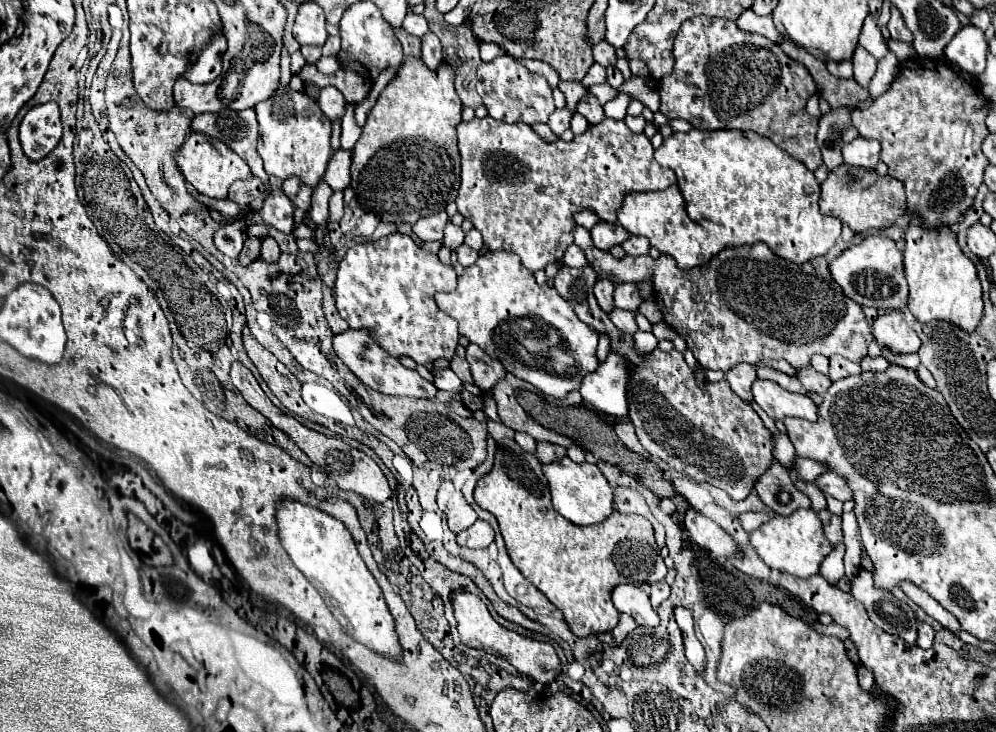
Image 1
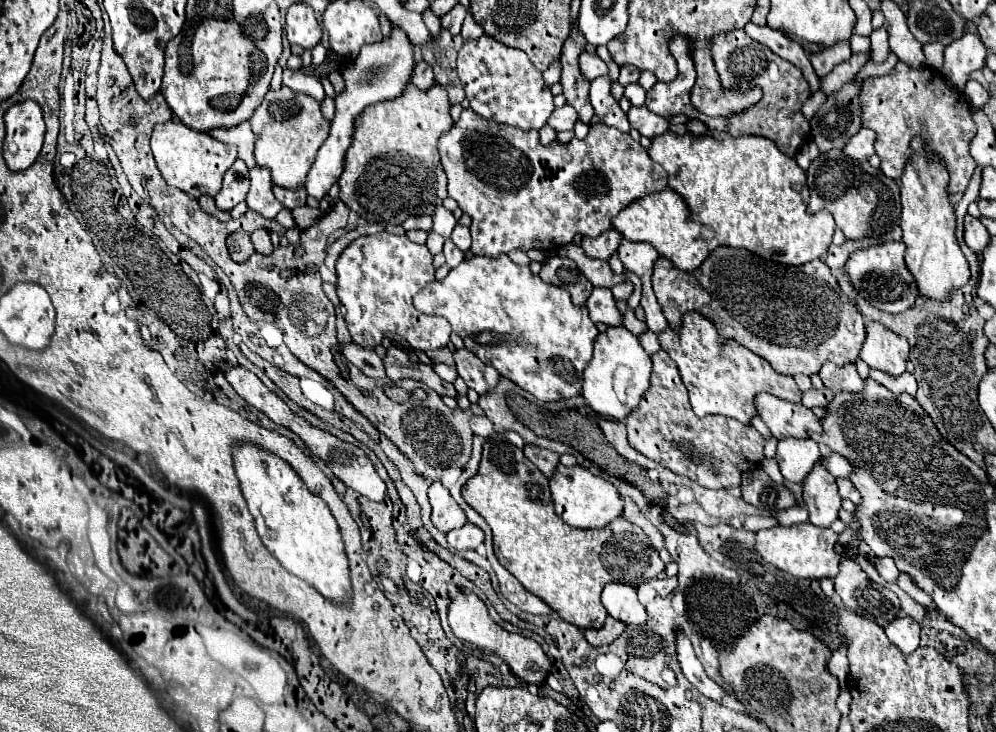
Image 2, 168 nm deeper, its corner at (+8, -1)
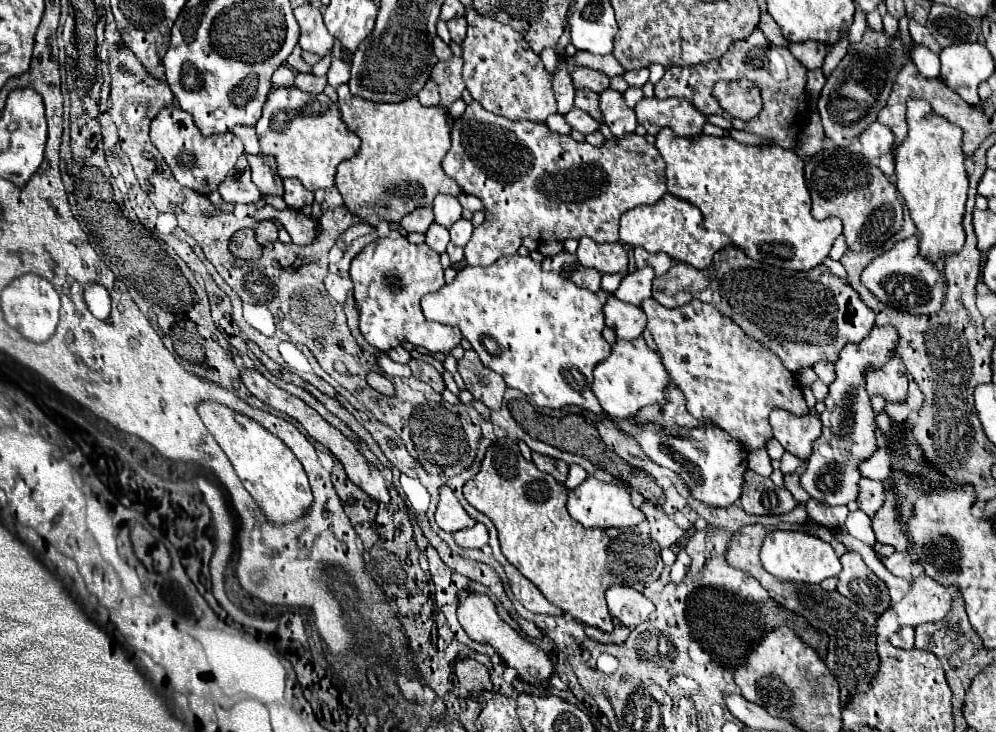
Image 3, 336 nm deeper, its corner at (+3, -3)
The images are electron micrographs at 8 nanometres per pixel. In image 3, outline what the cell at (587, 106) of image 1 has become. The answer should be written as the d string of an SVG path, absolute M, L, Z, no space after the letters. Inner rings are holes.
M576 90L576 100L574 106L590 114L594 120L602 120L600 108L598 108L598 94L592 90Z

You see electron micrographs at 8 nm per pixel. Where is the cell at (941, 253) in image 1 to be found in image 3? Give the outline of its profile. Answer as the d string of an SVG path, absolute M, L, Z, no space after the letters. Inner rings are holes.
M910 100L906 120L908 120L908 136L896 150L896 186L910 210L910 218L914 226L918 228L920 256L928 258L932 264L938 264L940 258L960 252L964 244L962 216L968 194L968 176L962 154L962 130L956 124L944 120L942 116L936 116L926 100Z

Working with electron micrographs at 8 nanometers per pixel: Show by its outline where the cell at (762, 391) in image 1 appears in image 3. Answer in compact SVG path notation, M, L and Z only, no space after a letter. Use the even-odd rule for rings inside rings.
M774 408L774 412L770 412L770 426L774 438L784 446L784 450L796 454L802 460L810 456L814 440L818 440L822 434L822 422L818 416L794 416L782 408Z

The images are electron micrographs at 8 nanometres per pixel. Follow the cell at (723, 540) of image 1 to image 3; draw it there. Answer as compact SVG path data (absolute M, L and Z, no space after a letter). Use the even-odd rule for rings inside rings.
M752 524L752 544L740 542L740 534L734 534L726 552L726 562L732 568L738 568L750 576L754 576L770 594L772 600L786 606L792 612L802 614L814 628L828 634L828 656L826 666L832 670L840 684L840 700L846 704L852 694L864 692L878 670L878 652L876 652L876 632L874 622L876 616L862 610L850 598L840 596L838 592L828 592L820 584L782 584L782 580L774 580L760 562L760 546L766 536L766 528L762 524Z

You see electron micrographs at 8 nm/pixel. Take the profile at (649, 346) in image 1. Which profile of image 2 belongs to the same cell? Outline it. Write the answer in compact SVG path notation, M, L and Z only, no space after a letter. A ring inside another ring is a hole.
M623 326L607 328L607 332L595 338L593 358L583 372L583 398L597 414L625 420L639 406L643 392L649 388L649 372L651 358L641 348L637 336Z

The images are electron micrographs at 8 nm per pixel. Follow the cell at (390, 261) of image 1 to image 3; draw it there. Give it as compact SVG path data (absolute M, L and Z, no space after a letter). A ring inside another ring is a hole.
M392 230L388 236L376 238L354 256L350 278L360 312L360 332L370 346L388 352L402 342L410 342L430 352L444 352L450 356L450 350L460 344L462 334L456 326L428 322L420 310L420 298L444 286L440 256L428 248L428 244L410 244L406 236Z

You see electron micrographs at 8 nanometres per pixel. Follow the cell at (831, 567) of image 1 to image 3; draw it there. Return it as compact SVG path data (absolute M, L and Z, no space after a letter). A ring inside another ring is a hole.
M862 510L852 512L852 514L846 518L844 528L846 528L848 534L856 536L858 540L862 540L862 542L874 546L876 538L874 538L874 532L872 532L872 522L870 522L870 518L868 518Z

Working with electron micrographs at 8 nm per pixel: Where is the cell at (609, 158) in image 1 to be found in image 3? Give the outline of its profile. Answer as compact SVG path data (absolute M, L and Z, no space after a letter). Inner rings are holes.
M476 100L452 126L452 148L442 160L444 172L454 178L462 192L476 196L484 206L484 222L474 228L470 242L464 246L466 262L472 266L490 266L500 256L516 254L522 238L530 236L536 242L550 240L580 240L582 236L594 242L618 240L618 218L644 204L656 204L666 194L666 162L658 150L642 136L630 134L614 140L604 140L602 146L576 142L570 136L560 136L548 130L546 124L514 122L484 110Z

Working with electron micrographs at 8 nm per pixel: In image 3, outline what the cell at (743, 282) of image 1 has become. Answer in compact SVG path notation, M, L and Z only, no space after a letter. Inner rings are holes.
M726 246L714 254L714 262L706 270L696 270L688 264L674 264L664 276L654 278L652 298L666 308L678 308L690 300L700 300L718 308L724 316L734 320L746 336L758 340L770 352L782 360L782 364L790 372L808 370L818 362L838 362L838 350L846 344L858 344L858 340L866 338L866 332L874 326L874 312L860 300L858 292L850 288L850 284L838 276L834 276L824 264L808 270L794 272L774 268L762 262L750 260L740 248Z

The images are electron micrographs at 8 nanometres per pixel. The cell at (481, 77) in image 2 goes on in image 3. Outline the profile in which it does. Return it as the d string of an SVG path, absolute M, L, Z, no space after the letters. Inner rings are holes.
M468 10L466 20L468 36L462 42L462 76L472 98L478 100L488 112L506 116L510 120L544 124L548 116L556 114L558 110L552 80L546 74L540 56L532 52L522 34L492 18L480 16L476 10Z

